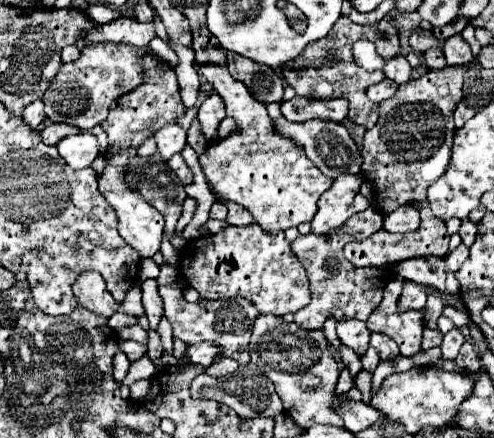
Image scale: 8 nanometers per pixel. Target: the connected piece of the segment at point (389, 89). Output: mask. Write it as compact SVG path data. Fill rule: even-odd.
M383 79L381 83L375 83L375 85L371 85L371 87L367 89L367 97L369 97L371 101L375 101L375 103L381 103L383 99L393 97L395 91L397 91L397 85L395 85L393 81Z

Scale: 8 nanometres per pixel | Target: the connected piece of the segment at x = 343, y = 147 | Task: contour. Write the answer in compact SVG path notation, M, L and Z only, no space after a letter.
M280 116L273 121L275 130L286 138L292 139L299 147L305 151L305 155L317 165L317 169L335 179L341 177L345 173L359 173L361 171L361 153L355 145L355 141L351 139L349 131L335 121L327 121L327 119L310 119L303 123L289 122L285 117Z

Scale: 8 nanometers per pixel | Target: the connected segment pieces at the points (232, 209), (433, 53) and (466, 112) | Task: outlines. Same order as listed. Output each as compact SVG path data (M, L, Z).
M225 203L227 209L229 209L229 215L227 215L227 223L229 225L251 225L251 213L247 213L247 209L243 209L241 205L235 205L235 203Z
M427 49L425 53L423 53L423 57L425 57L425 63L427 63L427 67L429 69L443 69L447 63L443 61L443 51L441 49Z
M463 101L457 105L457 109L455 109L455 127L457 129L461 129L463 125L465 125L465 121L467 119L471 119L475 115L475 109L471 109L471 107L467 107Z

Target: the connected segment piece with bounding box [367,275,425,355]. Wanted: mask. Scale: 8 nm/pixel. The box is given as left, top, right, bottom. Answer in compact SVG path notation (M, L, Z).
M395 277L387 283L383 301L367 319L369 331L385 333L401 347L401 355L415 355L421 351L421 333L423 333L423 311L399 313L397 303L401 297L403 277Z

